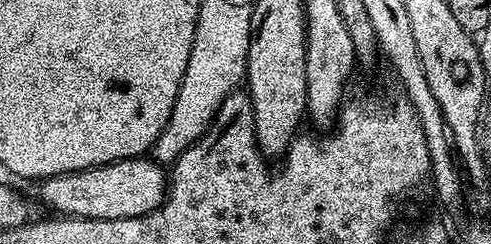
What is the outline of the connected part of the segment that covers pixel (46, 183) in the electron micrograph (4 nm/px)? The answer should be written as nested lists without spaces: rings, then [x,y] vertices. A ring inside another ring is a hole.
[[[147,156],[126,158],[120,162],[110,162],[104,166],[94,166],[88,170],[78,170],[68,174],[58,174],[52,178],[42,179],[38,183],[39,198],[48,206],[48,211],[59,216],[72,218],[100,218],[101,220],[121,220],[152,214],[167,197],[169,174],[160,163]]]

